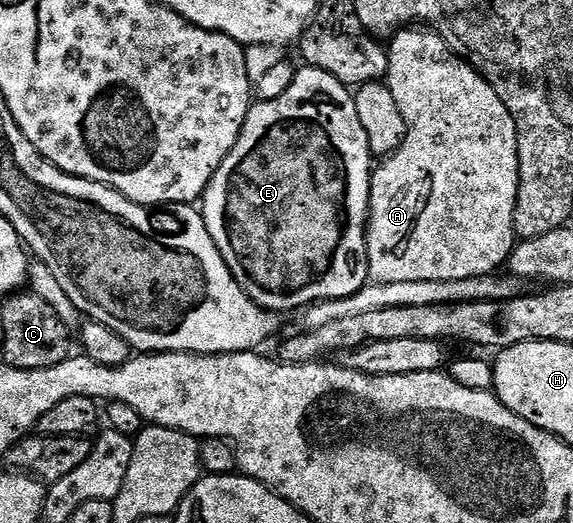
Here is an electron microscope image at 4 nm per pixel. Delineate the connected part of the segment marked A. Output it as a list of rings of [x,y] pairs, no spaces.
[[[409,26],[398,31],[388,41],[389,75],[387,83],[395,102],[399,106],[399,114],[403,114],[405,137],[403,142],[390,156],[384,157],[381,164],[372,169],[369,181],[369,227],[365,234],[367,254],[369,255],[369,280],[374,284],[387,282],[451,282],[463,278],[488,276],[496,273],[497,268],[506,263],[518,239],[517,231],[513,229],[515,222],[515,202],[517,201],[517,131],[515,118],[503,106],[499,94],[485,79],[476,72],[470,64],[465,63],[454,54],[443,42],[443,38],[432,30],[422,30],[417,26]]]

